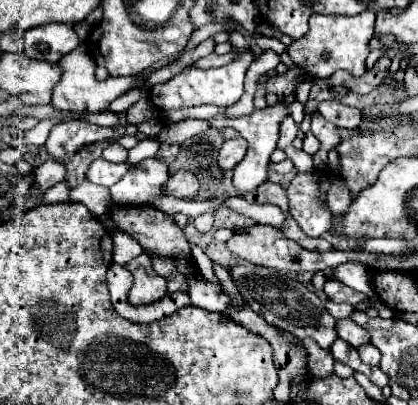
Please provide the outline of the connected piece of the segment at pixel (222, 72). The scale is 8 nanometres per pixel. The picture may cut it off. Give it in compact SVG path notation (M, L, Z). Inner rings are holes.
M242 51L240 57L232 63L228 63L226 67L218 67L218 69L196 69L190 67L184 73L172 77L166 83L154 85L150 89L150 101L156 109L160 109L160 117L168 117L170 111L174 109L190 109L190 107L198 107L198 105L218 105L218 107L230 107L234 105L242 93L244 93L244 75L248 65L252 63L252 53L250 51Z

